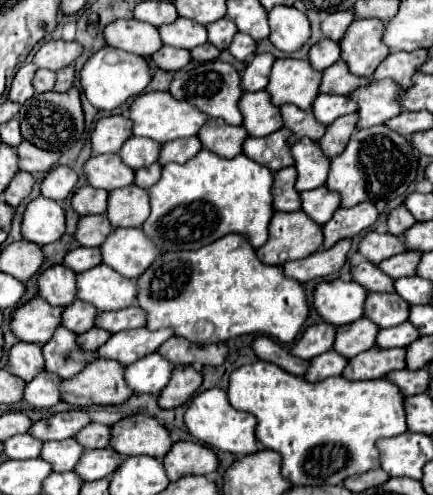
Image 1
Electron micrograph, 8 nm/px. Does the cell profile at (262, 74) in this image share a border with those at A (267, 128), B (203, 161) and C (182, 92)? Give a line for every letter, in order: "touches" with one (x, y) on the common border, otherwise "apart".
A: touches (254, 91)
B: apart
C: touches (240, 83)

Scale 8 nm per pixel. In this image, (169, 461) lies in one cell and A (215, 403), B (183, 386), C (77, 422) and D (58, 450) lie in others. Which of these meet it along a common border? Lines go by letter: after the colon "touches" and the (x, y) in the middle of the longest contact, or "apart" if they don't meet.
A: touches (205, 445)
B: apart
C: apart
D: apart

